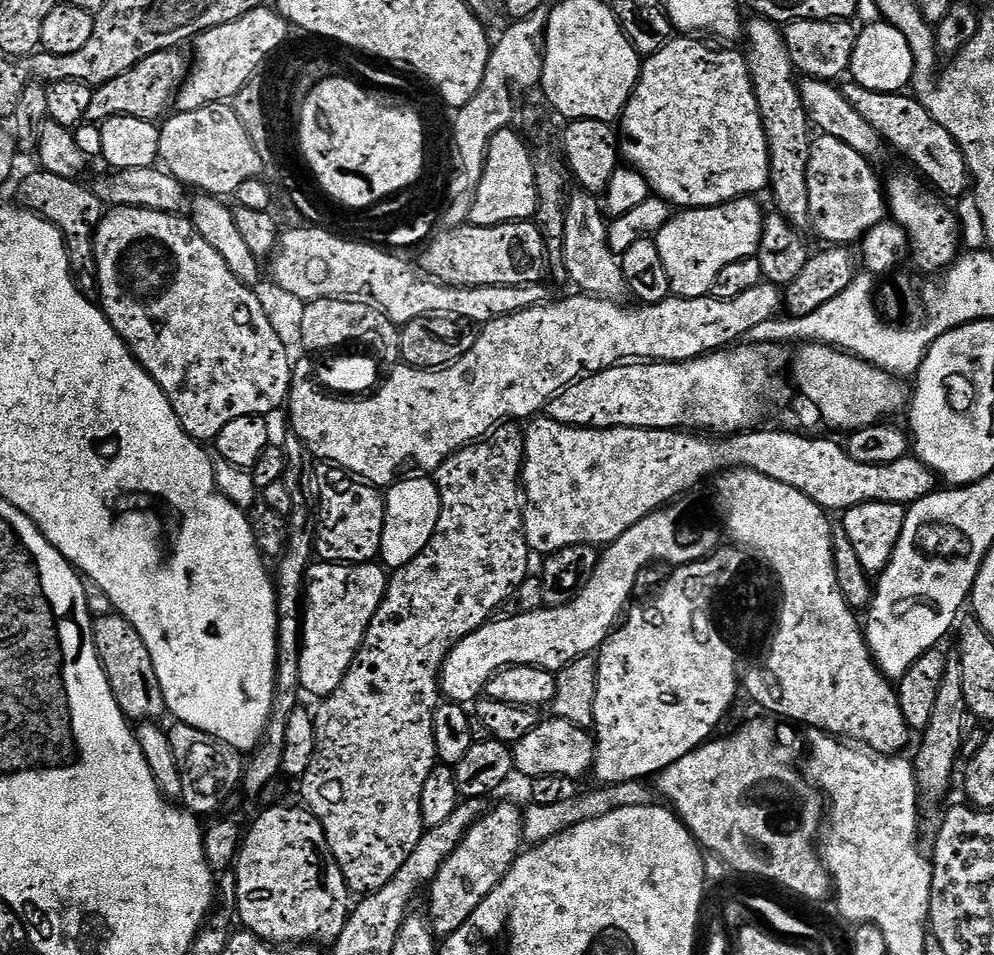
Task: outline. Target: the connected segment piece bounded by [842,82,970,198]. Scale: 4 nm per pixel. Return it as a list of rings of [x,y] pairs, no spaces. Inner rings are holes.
[[[855,82],[843,85],[842,91],[846,102],[850,102],[850,106],[854,106],[854,110],[858,110],[858,114],[862,114],[862,118],[866,118],[866,122],[870,122],[870,126],[874,126],[874,130],[885,145],[892,147],[893,144],[917,168],[915,171],[941,197],[964,196],[967,192],[969,195],[968,163],[958,142],[954,142],[954,134],[950,134],[950,130],[946,130],[946,126],[938,126],[938,122],[934,122],[934,118],[926,110],[926,106],[922,106],[915,95],[866,90],[866,86]]]

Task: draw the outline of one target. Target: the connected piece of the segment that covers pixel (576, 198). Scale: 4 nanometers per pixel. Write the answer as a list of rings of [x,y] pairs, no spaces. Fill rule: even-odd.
[[[576,190],[569,195],[566,206],[566,242],[562,242],[562,272],[565,272],[581,293],[602,296],[619,301],[628,292],[628,283],[622,274],[620,256],[610,250],[606,213],[601,201],[591,192]]]

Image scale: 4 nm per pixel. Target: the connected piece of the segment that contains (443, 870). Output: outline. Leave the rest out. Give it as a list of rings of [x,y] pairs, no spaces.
[[[500,804],[497,808],[489,807],[484,816],[464,833],[462,842],[446,858],[446,862],[438,870],[427,889],[428,925],[438,938],[453,936],[478,910],[480,903],[492,893],[494,886],[502,882],[502,878],[510,870],[510,866],[522,851],[524,839],[524,818],[521,809],[512,804]]]

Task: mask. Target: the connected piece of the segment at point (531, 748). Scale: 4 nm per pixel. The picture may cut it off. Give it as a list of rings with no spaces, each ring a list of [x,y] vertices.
[[[555,718],[541,719],[512,748],[512,763],[517,773],[535,778],[540,776],[558,776],[576,780],[579,776],[589,775],[592,764],[596,761],[596,742],[593,733],[587,728],[574,726],[574,722]]]

